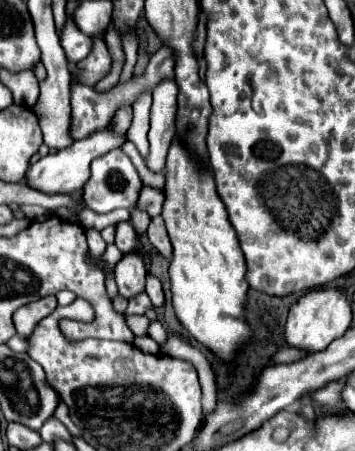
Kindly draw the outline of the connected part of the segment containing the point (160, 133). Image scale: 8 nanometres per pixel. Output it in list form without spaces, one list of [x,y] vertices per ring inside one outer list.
[[[162,79],[154,87],[154,103],[152,103],[152,113],[150,113],[150,131],[148,131],[148,141],[150,141],[150,155],[146,159],[146,165],[150,171],[158,173],[164,169],[166,163],[166,153],[170,149],[172,137],[176,135],[176,95],[178,87],[174,79]]]

